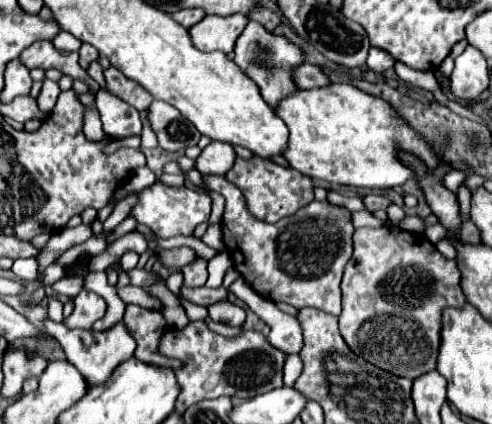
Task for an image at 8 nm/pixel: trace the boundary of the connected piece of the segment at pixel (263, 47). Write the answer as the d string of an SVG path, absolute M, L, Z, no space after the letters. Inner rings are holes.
M249 21L235 43L235 63L257 83L263 99L271 107L275 107L275 103L279 103L279 99L287 97L291 91L297 89L291 79L291 71L301 61L303 61L303 51L297 45L287 41L287 37L265 31L257 21Z

